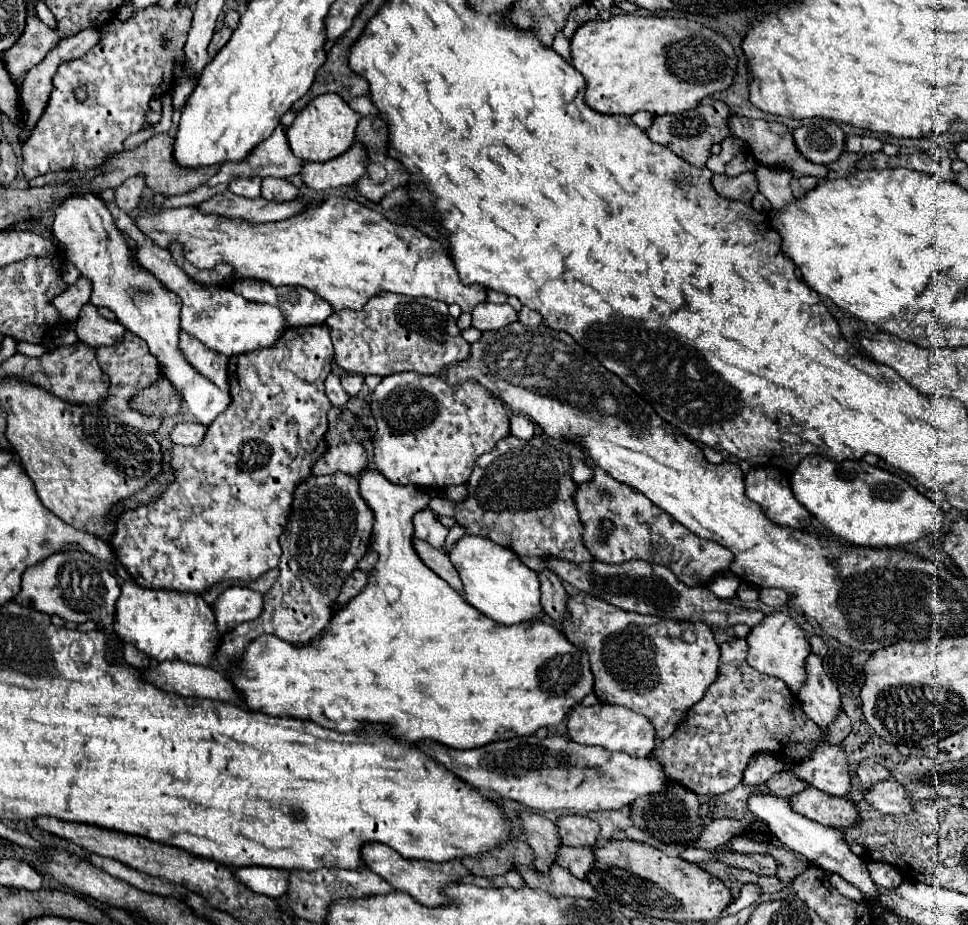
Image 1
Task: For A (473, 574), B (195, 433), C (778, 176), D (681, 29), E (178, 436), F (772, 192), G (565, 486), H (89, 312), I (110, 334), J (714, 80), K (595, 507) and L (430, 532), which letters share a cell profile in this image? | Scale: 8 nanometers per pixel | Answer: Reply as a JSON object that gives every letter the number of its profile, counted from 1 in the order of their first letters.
{"A":1,"B":2,"C":3,"D":4,"E":2,"F":3,"G":5,"H":6,"I":6,"J":4,"K":7,"L":8}

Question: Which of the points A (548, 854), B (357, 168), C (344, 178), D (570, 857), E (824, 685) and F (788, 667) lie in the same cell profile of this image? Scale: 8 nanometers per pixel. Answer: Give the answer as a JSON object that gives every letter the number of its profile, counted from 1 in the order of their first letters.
{"A":1,"B":2,"C":2,"D":3,"E":4,"F":5}

